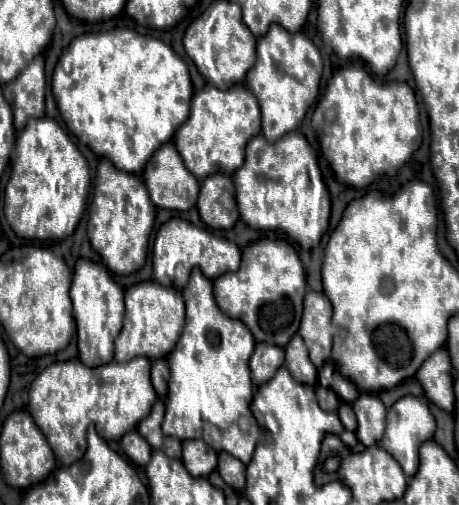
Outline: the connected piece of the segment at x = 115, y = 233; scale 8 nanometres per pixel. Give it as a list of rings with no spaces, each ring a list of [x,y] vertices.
[[[103,158],[95,176],[87,234],[93,250],[101,256],[101,260],[113,274],[131,274],[145,264],[153,220],[155,206],[147,196],[147,188],[143,188],[143,180],[135,174],[117,170],[109,160]]]

